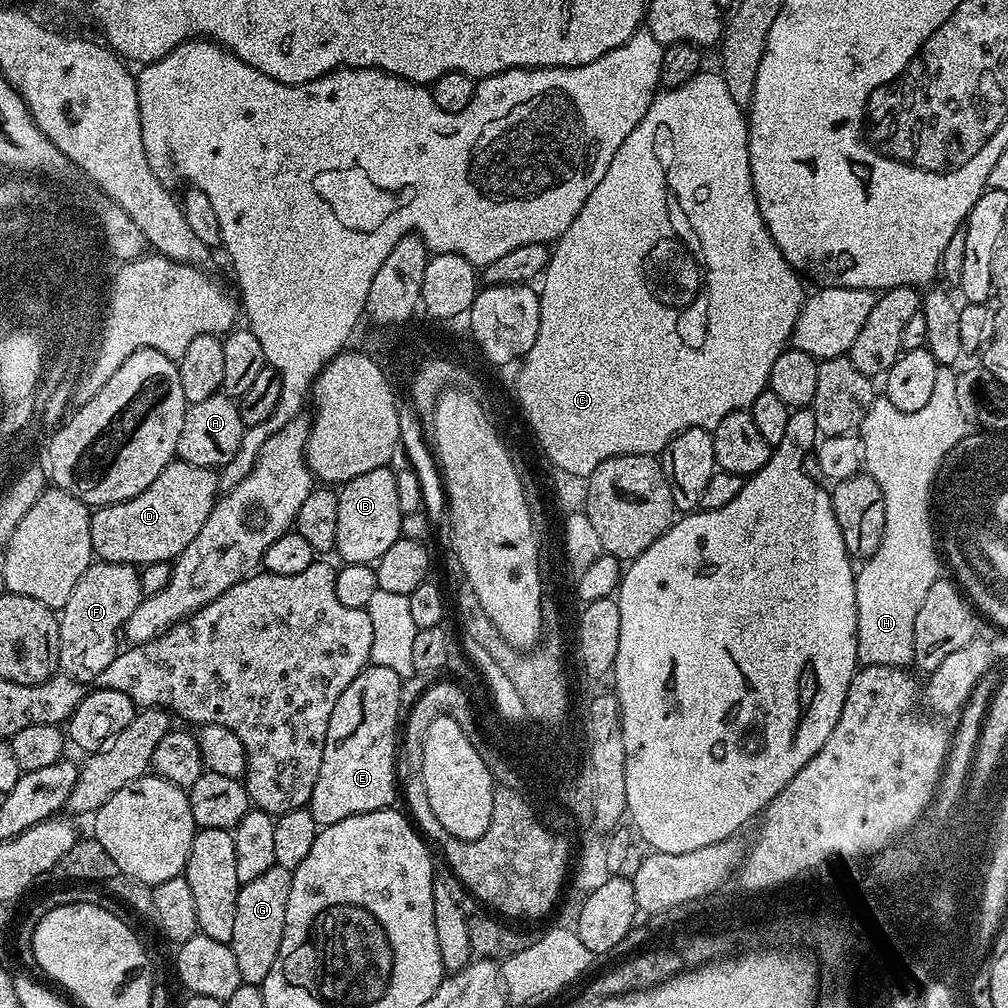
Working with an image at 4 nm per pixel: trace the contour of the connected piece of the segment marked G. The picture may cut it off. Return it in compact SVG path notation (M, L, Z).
M277 864L266 874L254 878L254 882L240 885L238 906L234 906L234 938L231 945L238 961L238 974L242 984L263 985L274 958L278 958L278 946L282 946L282 934L286 930L286 902L290 902L290 886L293 869Z

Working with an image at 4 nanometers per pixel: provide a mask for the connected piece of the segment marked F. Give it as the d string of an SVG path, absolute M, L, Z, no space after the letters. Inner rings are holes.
M93 562L78 578L74 590L70 590L70 598L66 598L66 606L58 612L59 671L81 682L95 681L97 674L114 662L124 623L134 614L141 599L140 572L133 565Z

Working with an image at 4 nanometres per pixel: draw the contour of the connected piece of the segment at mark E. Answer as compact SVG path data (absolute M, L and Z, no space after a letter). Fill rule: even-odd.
M372 664L361 670L358 678L342 690L342 698L338 698L338 706L334 706L334 714L330 714L330 726L326 730L322 750L322 770L318 770L318 782L314 782L314 794L308 800L307 809L317 826L342 822L342 818L350 818L354 814L377 812L389 807L395 796L397 799L398 725L402 720L400 682L400 676L393 670Z

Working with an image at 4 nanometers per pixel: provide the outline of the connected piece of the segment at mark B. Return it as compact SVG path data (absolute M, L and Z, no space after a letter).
M391 467L370 470L370 474L362 474L348 481L338 492L338 538L334 549L335 555L340 555L344 564L375 565L376 561L382 558L382 554L386 554L386 550L390 550L390 546L394 546L394 542L401 539L401 515L396 473Z

